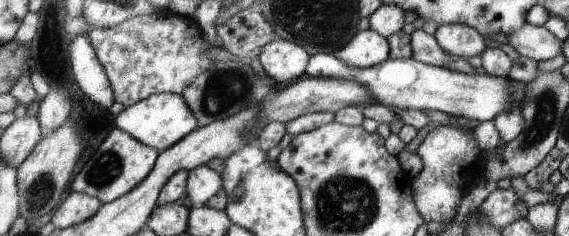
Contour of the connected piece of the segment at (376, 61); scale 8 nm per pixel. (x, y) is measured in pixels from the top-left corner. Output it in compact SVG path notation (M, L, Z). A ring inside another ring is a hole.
M359 30L345 47L335 51L339 61L356 68L368 68L379 65L390 57L390 42L388 38L375 31Z

